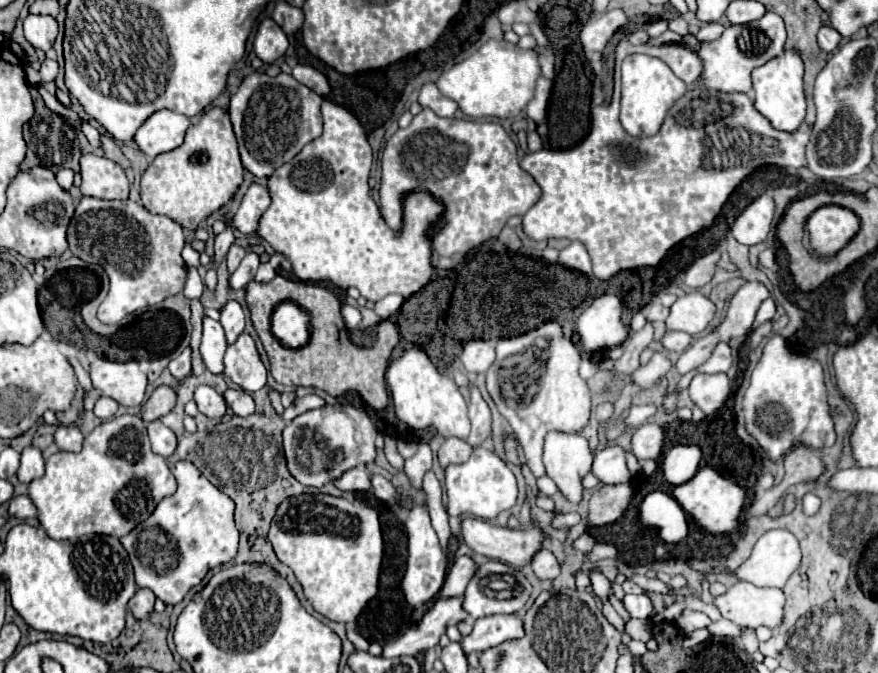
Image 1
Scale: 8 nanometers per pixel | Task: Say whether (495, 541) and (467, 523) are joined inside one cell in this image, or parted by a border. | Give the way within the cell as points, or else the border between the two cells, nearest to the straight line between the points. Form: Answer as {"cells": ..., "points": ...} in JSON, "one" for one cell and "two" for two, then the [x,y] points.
{"cells":"one","points":[[480,537]]}

